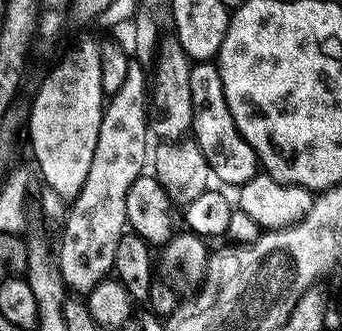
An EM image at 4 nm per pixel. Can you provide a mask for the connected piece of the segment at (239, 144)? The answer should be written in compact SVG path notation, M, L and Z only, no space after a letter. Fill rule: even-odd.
M214 61L195 62L189 76L190 95L192 96L192 124L190 133L194 142L201 148L205 160L209 164L212 175L224 182L224 187L238 188L255 177L260 169L259 158L253 148L243 139L237 124L233 120L233 112L229 112L229 104L225 100L225 88L221 84L221 72Z

